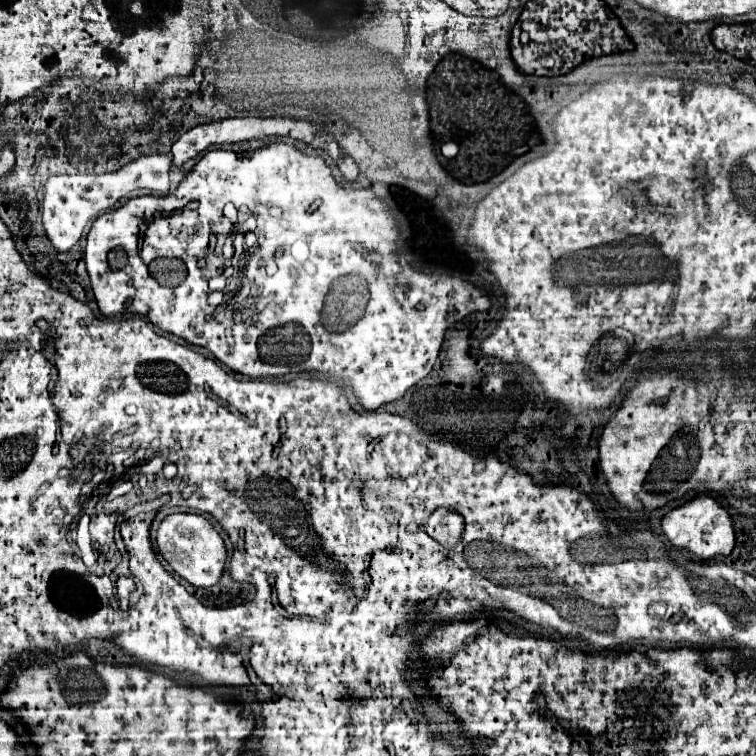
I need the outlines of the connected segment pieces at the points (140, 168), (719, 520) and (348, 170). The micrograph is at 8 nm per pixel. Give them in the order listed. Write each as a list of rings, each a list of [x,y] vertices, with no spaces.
[[[156,154],[156,156],[144,156],[128,166],[110,172],[100,174],[60,174],[50,176],[44,186],[44,230],[46,238],[52,242],[52,246],[58,252],[68,252],[82,236],[84,226],[90,218],[100,216],[102,212],[110,210],[122,196],[128,196],[136,188],[152,190],[154,194],[162,196],[168,194],[170,182],[168,182],[168,170],[172,164],[170,154]]]
[[[698,496],[688,504],[668,512],[662,520],[662,532],[678,550],[688,550],[692,556],[710,560],[714,556],[728,556],[734,548],[734,530],[728,512],[710,496]]]
[[[342,158],[342,160],[338,160],[338,168],[340,168],[340,172],[342,172],[342,176],[344,176],[344,180],[346,182],[354,182],[356,180],[356,176],[358,176],[358,168],[356,168],[356,164],[352,162],[352,158]]]

